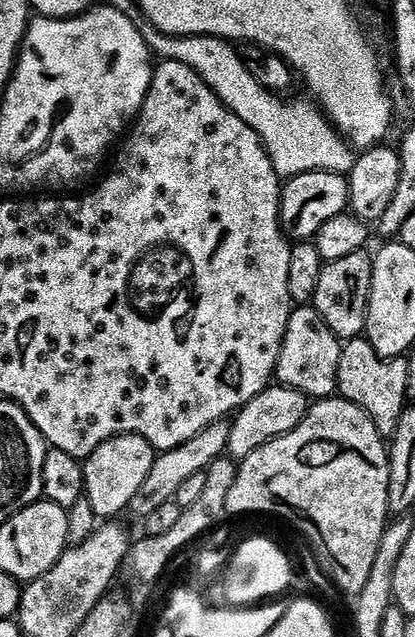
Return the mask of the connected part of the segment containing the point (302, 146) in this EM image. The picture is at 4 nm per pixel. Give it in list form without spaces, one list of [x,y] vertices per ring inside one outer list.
[[[151,30],[148,42],[151,52],[159,60],[175,59],[192,68],[210,86],[212,93],[216,93],[219,101],[256,132],[279,176],[293,177],[309,171],[335,171],[337,175],[349,176],[356,151],[339,135],[338,128],[313,102],[285,103],[282,100],[285,98],[260,85],[260,81],[248,73],[245,58],[239,52],[237,55],[227,40],[217,39],[215,35],[179,37]]]

